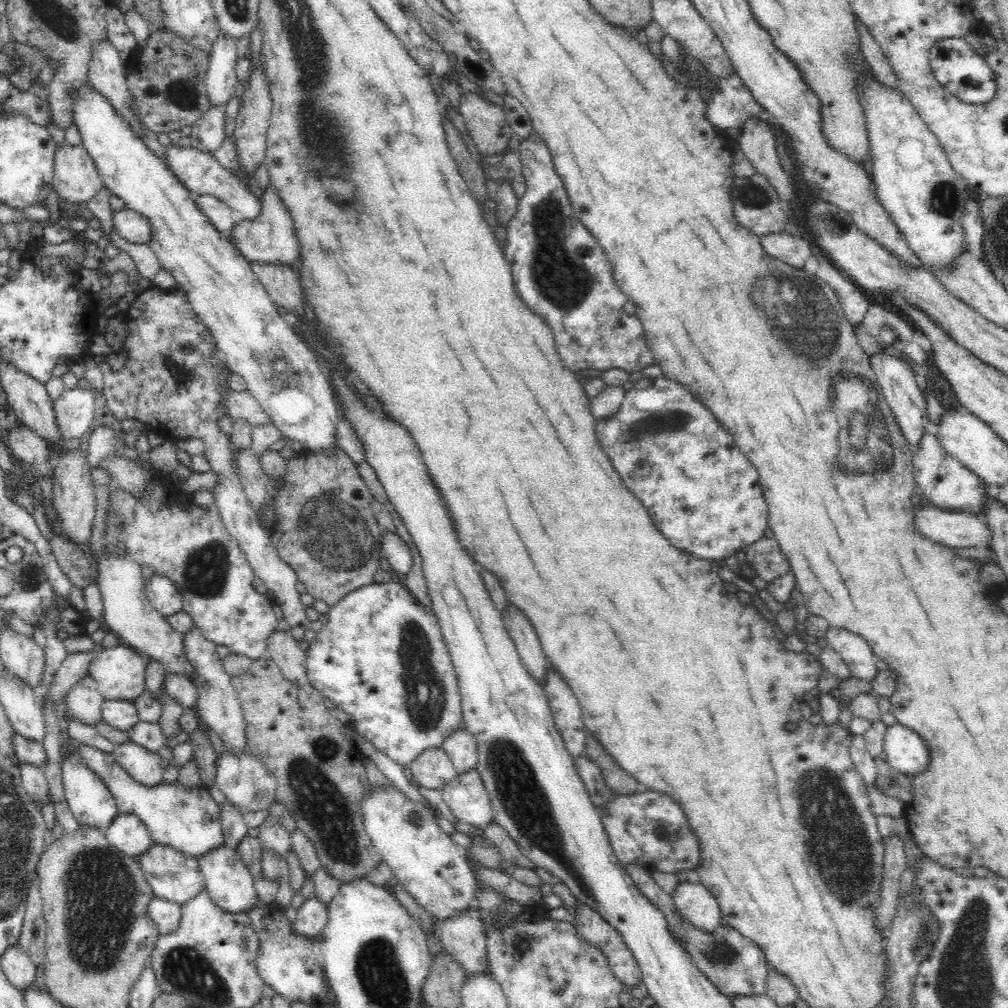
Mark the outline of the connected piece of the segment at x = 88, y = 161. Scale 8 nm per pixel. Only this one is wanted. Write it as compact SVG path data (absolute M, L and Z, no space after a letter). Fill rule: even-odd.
M56 143L52 168L53 187L68 202L87 203L105 186L95 160L80 144Z

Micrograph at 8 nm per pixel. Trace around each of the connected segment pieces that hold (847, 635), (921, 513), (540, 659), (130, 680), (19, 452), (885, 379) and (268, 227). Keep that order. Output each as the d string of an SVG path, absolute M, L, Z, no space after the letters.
M829 627L824 639L849 666L854 677L870 680L876 676L877 658L870 645L860 635L844 629Z
M931 504L925 508L915 508L914 524L926 539L953 549L991 548L992 530L980 514L946 510Z
M506 602L502 608L503 623L508 634L514 641L515 647L519 652L522 664L526 670L540 683L546 678L546 666L548 665L547 656L539 641L534 626L527 617L514 603Z
M126 644L102 649L88 674L97 682L104 700L134 700L145 688L147 657Z
M28 425L8 427L8 443L15 460L30 462L35 476L52 475L53 466L48 462L50 444Z
M885 353L868 354L868 361L870 361L870 368L876 375L874 383L881 390L883 398L892 409L902 434L910 443L910 448L915 451L918 448L919 440L922 440L922 436L926 432L924 426L928 424L925 399L918 386L916 372L912 372L910 366L906 365L902 359Z
M271 183L263 189L260 197L262 208L254 220L245 220L234 225L231 232L231 242L242 253L246 261L288 266L297 271L300 268L300 241L296 236L294 221L287 206L271 187Z

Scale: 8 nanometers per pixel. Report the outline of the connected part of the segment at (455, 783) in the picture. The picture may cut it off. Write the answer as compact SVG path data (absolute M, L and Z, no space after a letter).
M476 768L458 774L440 791L456 819L482 831L493 821L489 794Z

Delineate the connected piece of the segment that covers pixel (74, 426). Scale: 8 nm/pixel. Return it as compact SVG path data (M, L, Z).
M76 386L66 389L62 396L53 401L54 419L63 440L80 438L91 430L95 410L94 392L93 389Z

